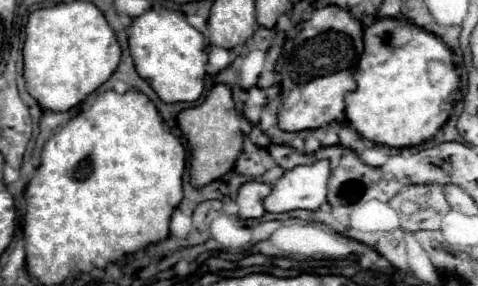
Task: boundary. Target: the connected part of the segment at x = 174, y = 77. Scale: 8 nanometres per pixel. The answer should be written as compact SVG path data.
M148 10L134 18L128 34L130 54L134 58L138 74L154 88L164 102L194 102L204 92L204 76L208 64L208 52L202 32L190 26L184 14L174 10L154 12Z

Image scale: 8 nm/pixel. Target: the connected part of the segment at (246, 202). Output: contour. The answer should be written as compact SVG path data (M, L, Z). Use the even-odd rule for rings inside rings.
M250 180L242 184L238 190L238 198L236 198L236 204L240 206L238 216L240 218L262 218L266 212L262 202L268 194L270 194L270 186L264 182Z

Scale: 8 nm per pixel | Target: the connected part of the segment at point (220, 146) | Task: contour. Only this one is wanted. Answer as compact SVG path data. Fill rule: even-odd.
M216 84L200 106L182 110L178 114L178 126L190 146L190 178L196 188L232 172L236 158L242 152L244 134L240 130L240 114L236 112L232 92L226 84Z

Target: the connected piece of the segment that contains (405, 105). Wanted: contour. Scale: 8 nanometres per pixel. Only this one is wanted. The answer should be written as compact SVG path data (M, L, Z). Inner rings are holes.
M378 18L364 30L364 52L354 78L358 88L346 96L348 122L366 140L392 148L418 146L432 138L448 120L460 84L452 50L432 32L402 18Z

